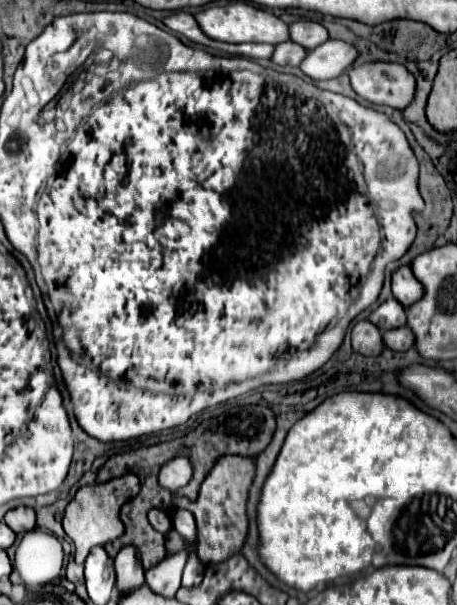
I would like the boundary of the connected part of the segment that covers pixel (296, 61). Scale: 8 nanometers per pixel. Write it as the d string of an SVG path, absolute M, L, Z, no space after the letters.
M283 42L275 48L275 54L273 54L273 60L281 66L299 66L307 56L307 50L295 42Z

